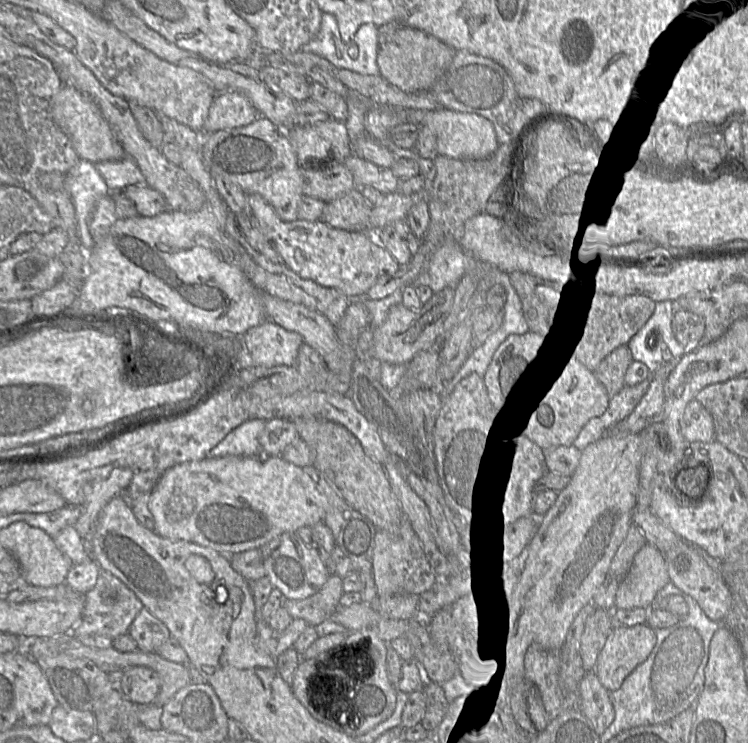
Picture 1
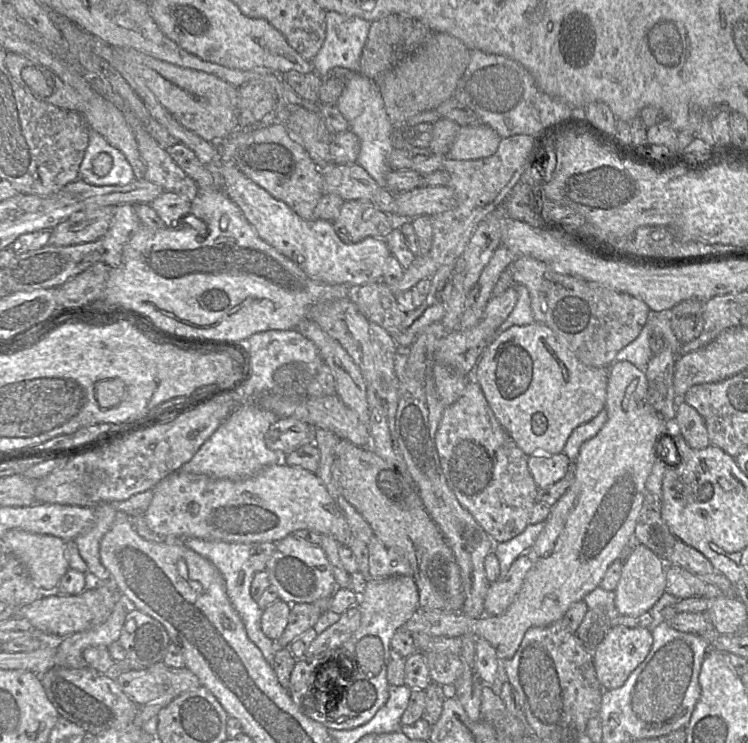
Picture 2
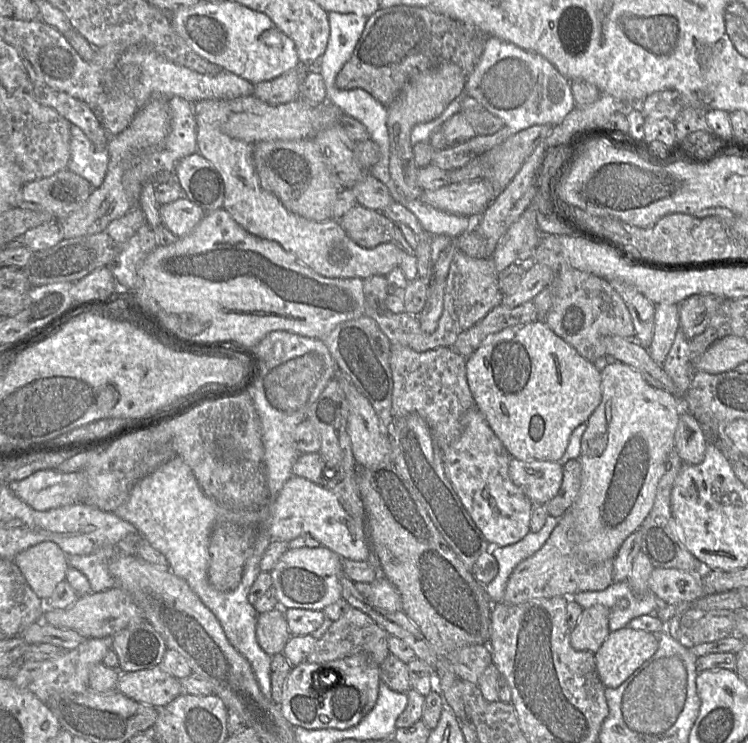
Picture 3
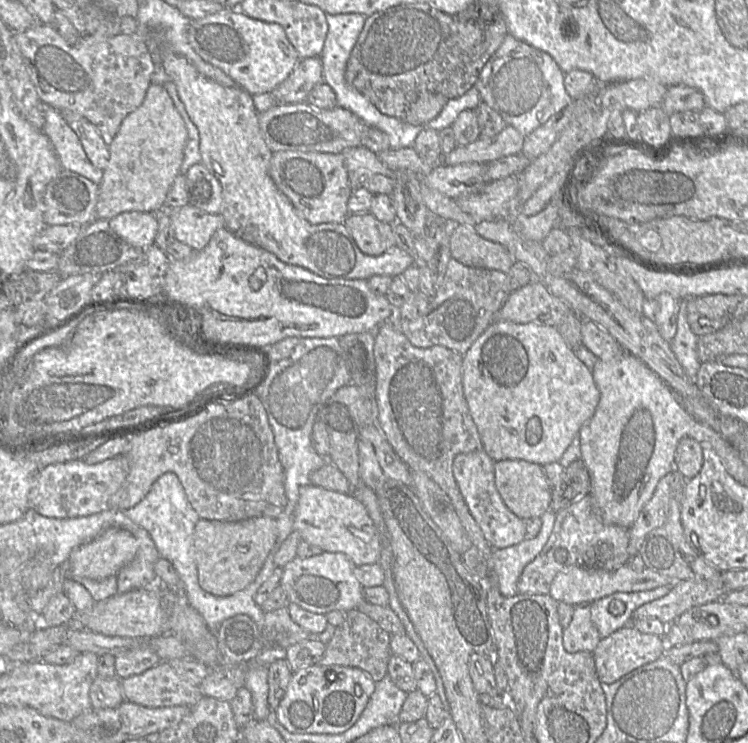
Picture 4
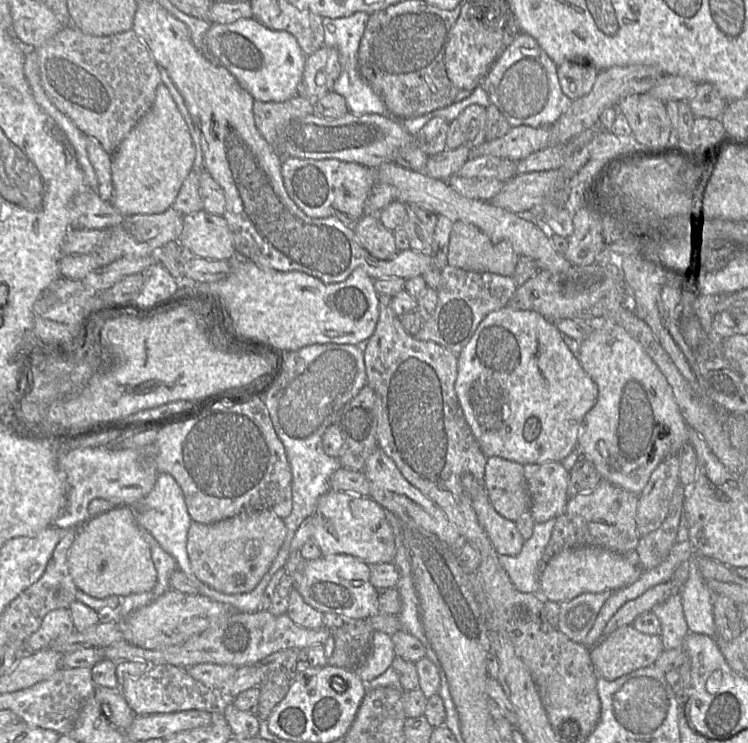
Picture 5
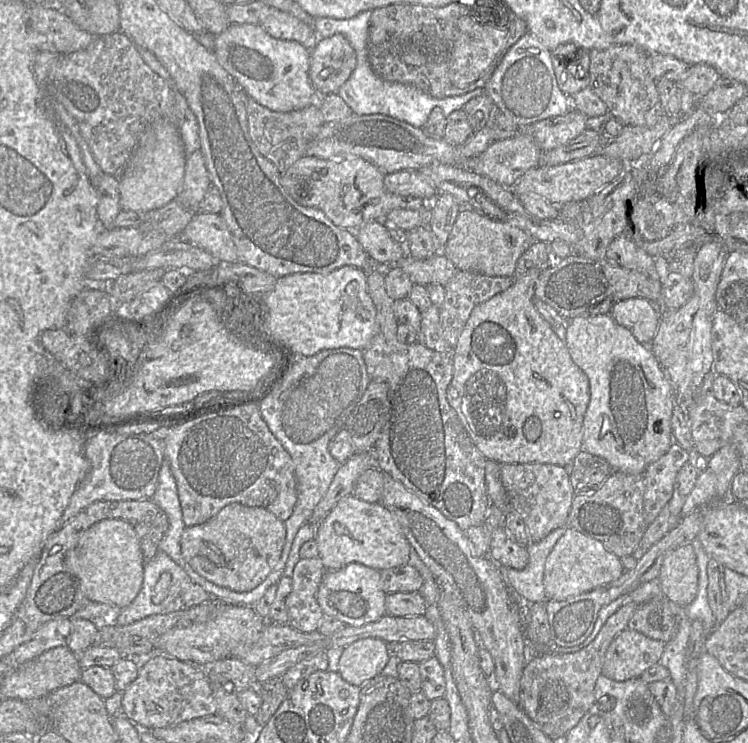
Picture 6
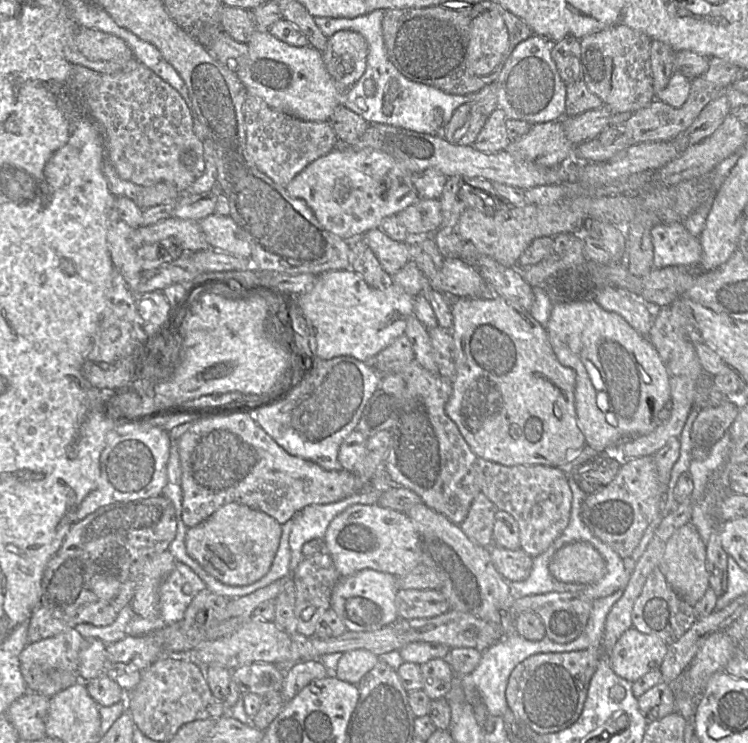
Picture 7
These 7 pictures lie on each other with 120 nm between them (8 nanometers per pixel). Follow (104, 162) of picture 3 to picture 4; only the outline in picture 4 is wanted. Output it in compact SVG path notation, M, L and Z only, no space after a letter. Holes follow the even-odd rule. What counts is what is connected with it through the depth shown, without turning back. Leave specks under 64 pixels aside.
M43 103L43 113L45 116L45 125L43 132L52 142L62 168L86 177L95 184L99 185L103 178L104 171L96 168L88 159L82 143L76 132L68 125L64 117L55 108Z

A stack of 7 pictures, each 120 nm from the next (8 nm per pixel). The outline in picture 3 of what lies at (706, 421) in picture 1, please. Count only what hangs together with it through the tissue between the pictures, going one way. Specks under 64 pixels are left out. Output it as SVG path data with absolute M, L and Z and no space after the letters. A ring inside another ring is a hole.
M683 410L675 432L675 449L683 463L700 464L708 447L707 433L689 411Z

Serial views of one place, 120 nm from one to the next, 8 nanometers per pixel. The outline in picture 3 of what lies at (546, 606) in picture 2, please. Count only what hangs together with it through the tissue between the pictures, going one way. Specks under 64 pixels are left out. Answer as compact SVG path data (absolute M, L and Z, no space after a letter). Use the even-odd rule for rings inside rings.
M610 360L601 377L602 400L582 437L581 486L570 509L578 535L576 555L583 562L614 559L624 540L649 515L668 457L675 450L675 432L683 411L677 395L650 385L627 364Z

